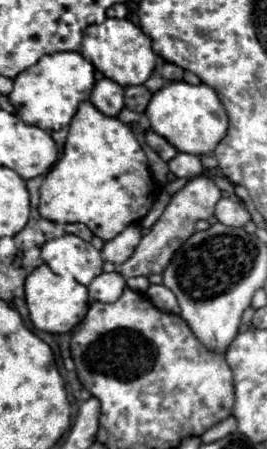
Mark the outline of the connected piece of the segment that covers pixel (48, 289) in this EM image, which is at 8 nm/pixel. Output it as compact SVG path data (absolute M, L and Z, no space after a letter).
M47 264L35 268L25 280L25 298L29 308L30 320L37 330L51 332L51 334L65 334L71 332L87 314L89 296L87 288L77 280L65 280L57 276Z

